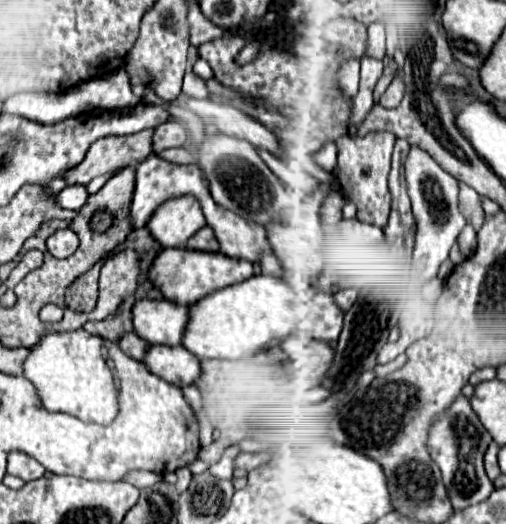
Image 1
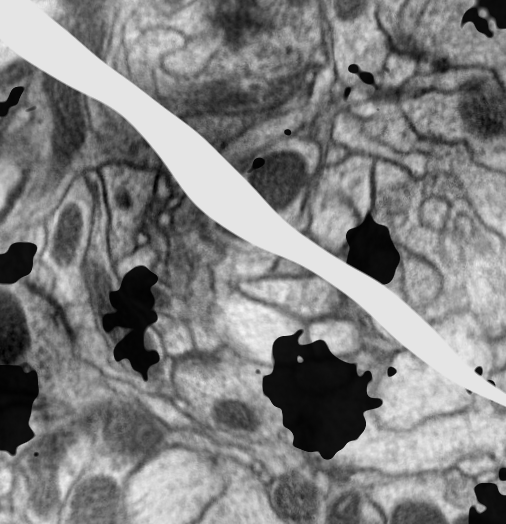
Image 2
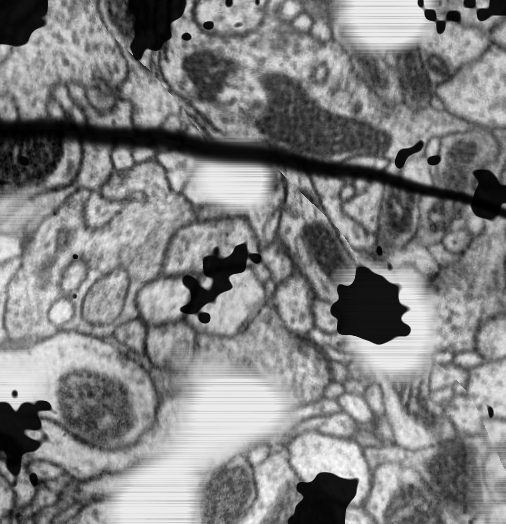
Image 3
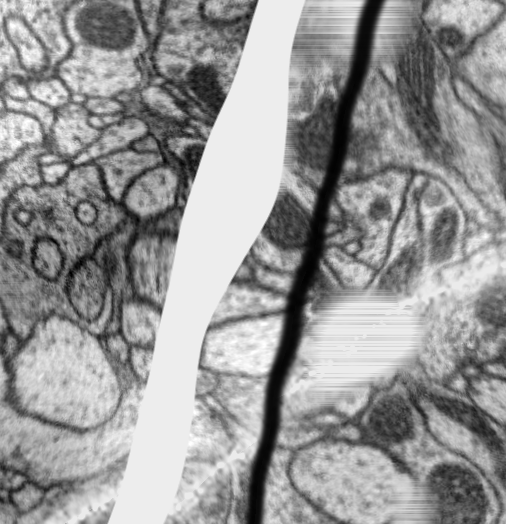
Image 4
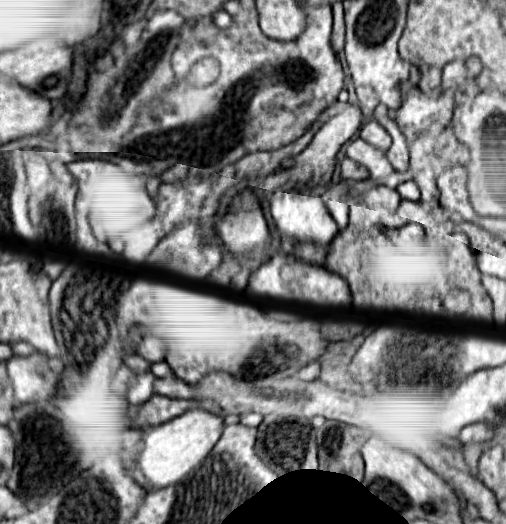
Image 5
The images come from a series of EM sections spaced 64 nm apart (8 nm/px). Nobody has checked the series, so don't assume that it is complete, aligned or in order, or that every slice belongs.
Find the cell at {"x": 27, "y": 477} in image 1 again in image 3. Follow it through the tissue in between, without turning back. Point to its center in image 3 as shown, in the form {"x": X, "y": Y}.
{"x": 41, "y": 471}

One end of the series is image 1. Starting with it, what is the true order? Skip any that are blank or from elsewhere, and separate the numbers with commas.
1, 2, 4, 3, 5

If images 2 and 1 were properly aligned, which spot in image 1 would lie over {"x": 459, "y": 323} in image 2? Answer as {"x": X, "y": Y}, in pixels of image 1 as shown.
{"x": 50, "y": 333}

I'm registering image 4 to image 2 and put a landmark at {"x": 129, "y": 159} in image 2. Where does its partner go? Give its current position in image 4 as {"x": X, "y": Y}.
{"x": 368, "y": 171}

